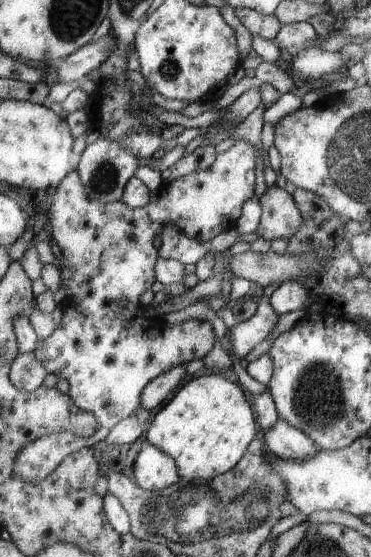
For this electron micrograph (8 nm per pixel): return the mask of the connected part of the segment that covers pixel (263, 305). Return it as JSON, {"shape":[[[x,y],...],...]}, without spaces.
{"shape":[[[255,297],[255,300],[258,303],[257,311],[248,320],[237,322],[228,329],[231,348],[243,362],[247,353],[273,333],[280,316],[271,307],[268,297]]]}

